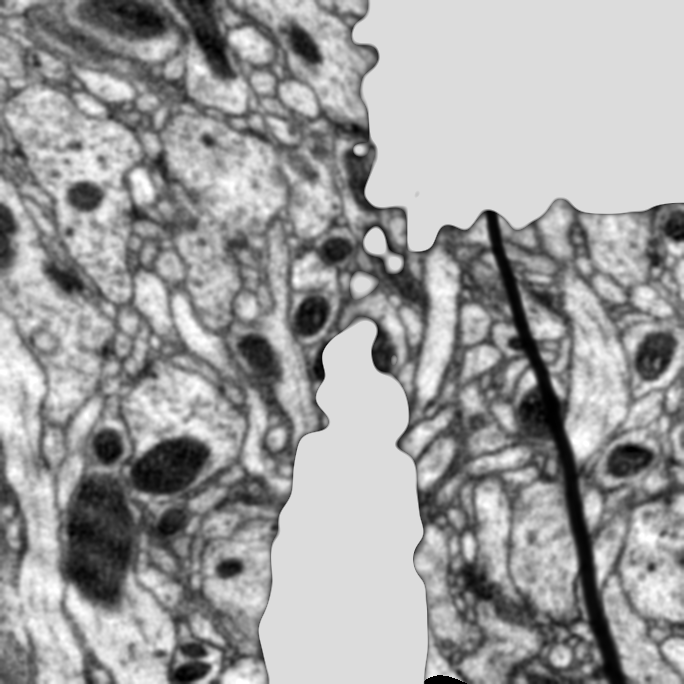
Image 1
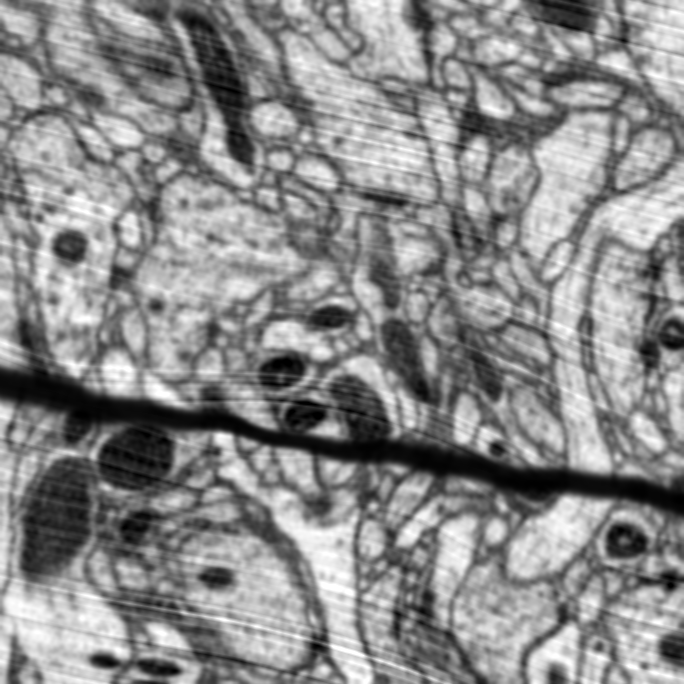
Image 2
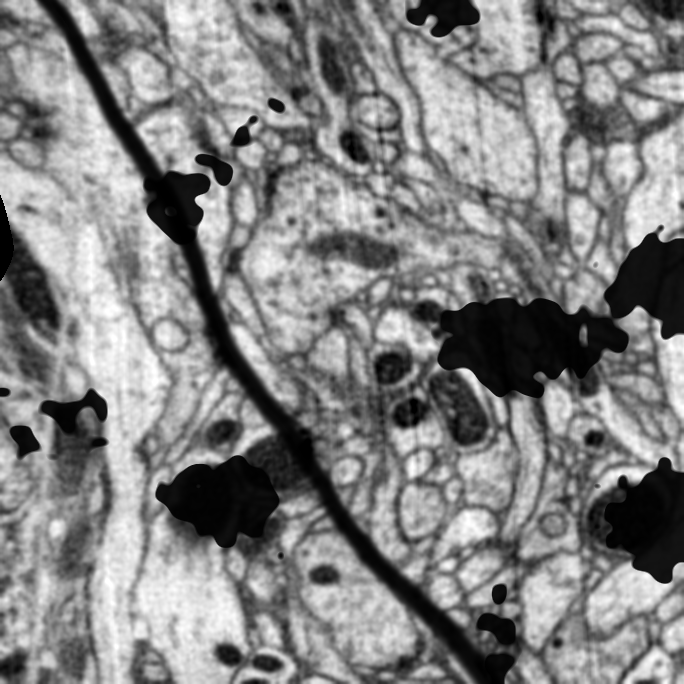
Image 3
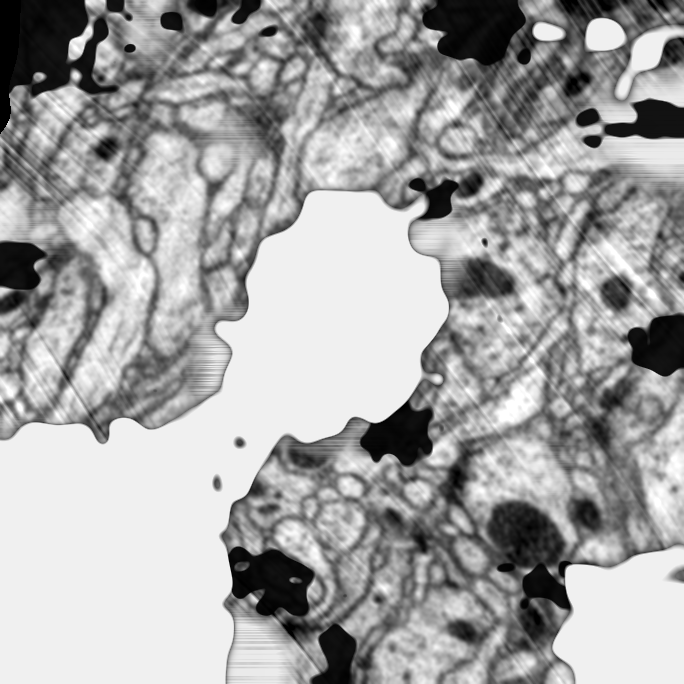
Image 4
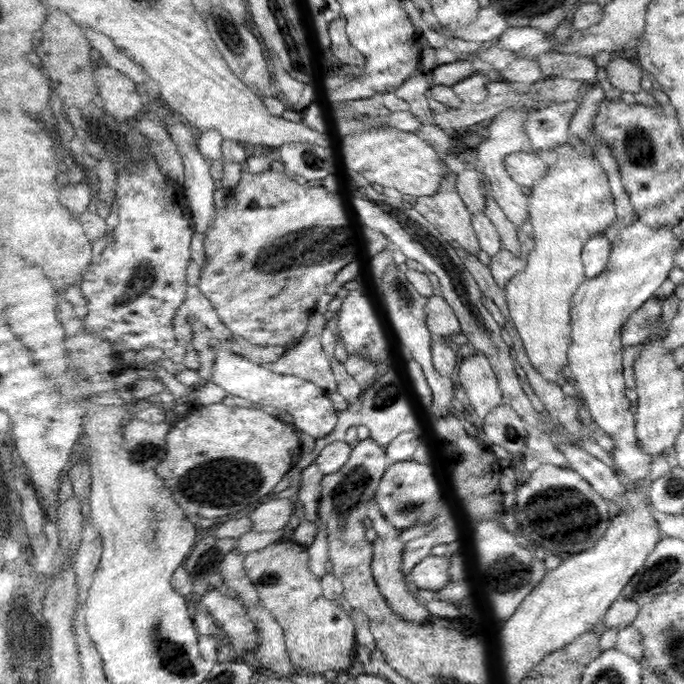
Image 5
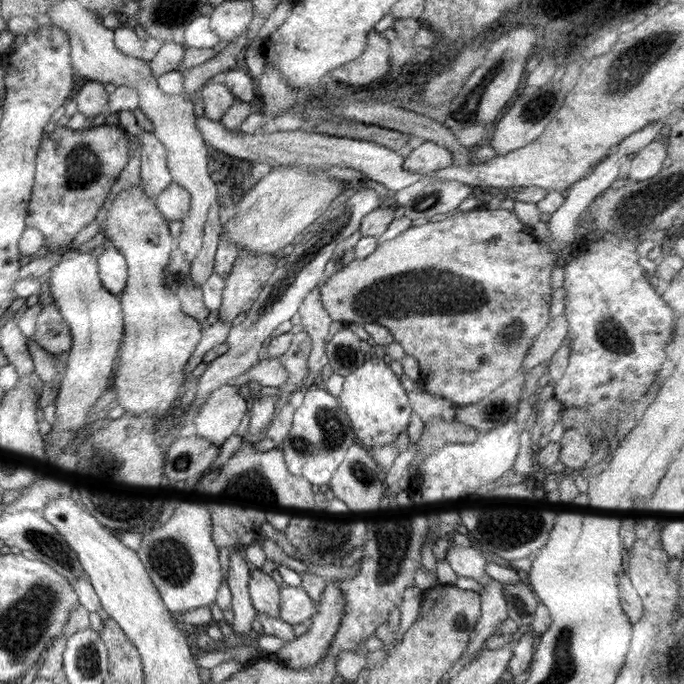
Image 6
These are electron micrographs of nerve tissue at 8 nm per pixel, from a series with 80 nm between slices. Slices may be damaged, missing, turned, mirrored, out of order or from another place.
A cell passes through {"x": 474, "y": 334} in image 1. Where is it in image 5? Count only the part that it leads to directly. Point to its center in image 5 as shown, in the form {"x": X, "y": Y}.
{"x": 478, "y": 380}

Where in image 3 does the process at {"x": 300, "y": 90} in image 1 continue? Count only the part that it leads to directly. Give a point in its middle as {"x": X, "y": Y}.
{"x": 410, "y": 165}

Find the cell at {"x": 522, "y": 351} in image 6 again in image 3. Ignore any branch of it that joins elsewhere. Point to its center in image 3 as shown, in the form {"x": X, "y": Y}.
{"x": 325, "y": 239}

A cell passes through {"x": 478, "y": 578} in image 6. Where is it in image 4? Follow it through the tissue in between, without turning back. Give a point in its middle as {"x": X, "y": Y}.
{"x": 470, "y": 557}

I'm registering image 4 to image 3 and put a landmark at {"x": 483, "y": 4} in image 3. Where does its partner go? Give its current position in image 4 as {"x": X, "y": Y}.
{"x": 377, "y": 13}

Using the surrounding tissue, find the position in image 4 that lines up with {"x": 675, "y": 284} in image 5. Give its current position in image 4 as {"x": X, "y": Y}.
{"x": 62, "y": 248}

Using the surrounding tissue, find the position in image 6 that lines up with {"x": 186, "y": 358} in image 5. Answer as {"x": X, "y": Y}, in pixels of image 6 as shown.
{"x": 548, "y": 414}

